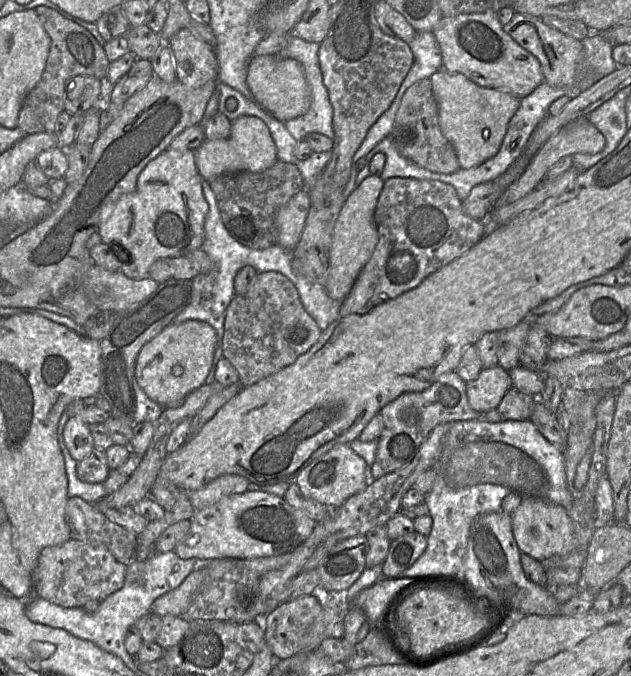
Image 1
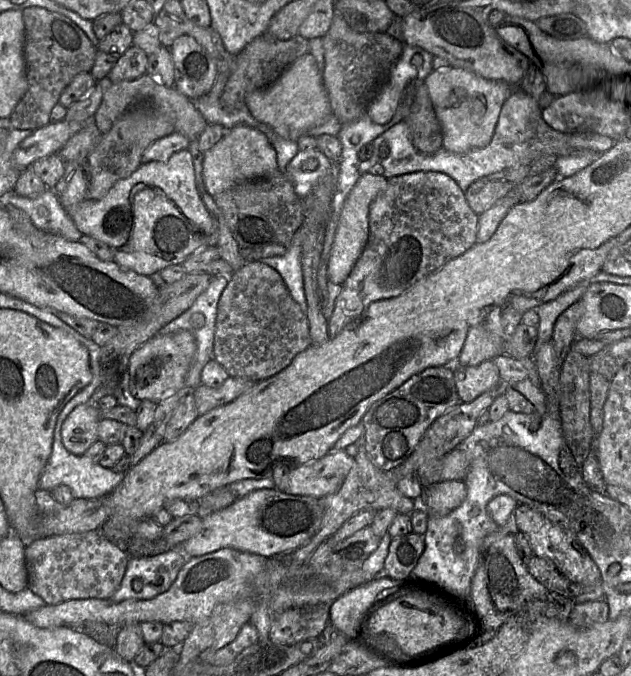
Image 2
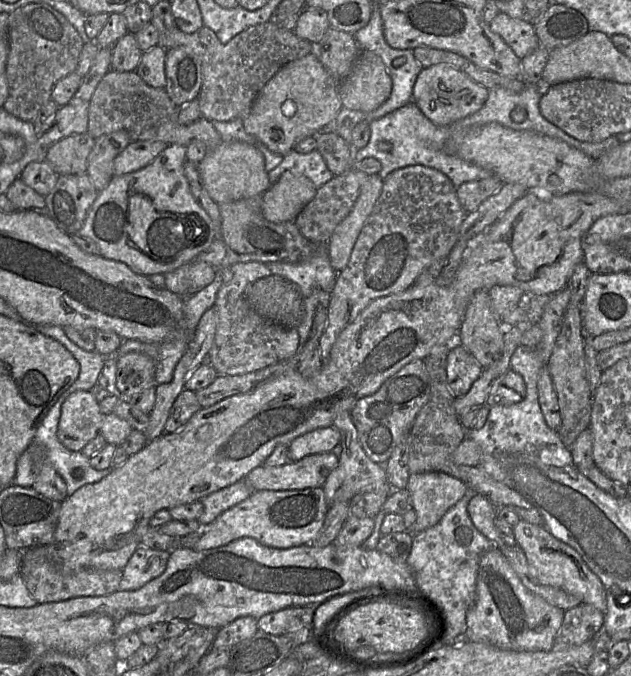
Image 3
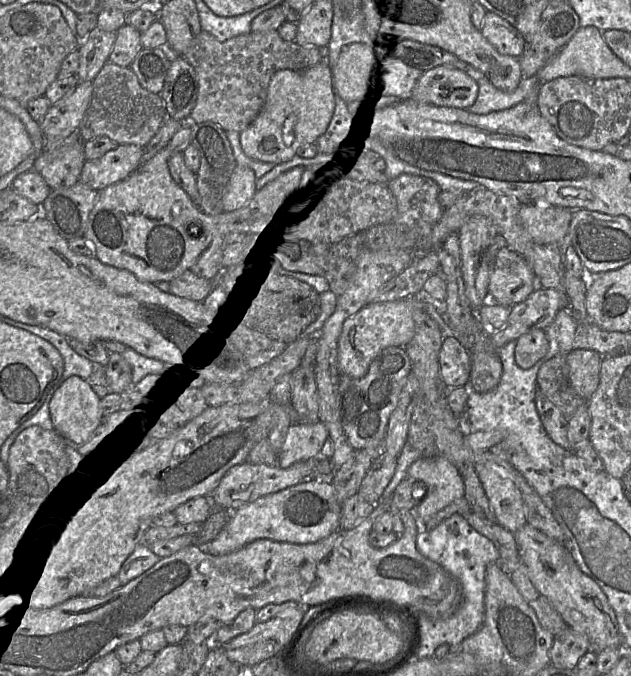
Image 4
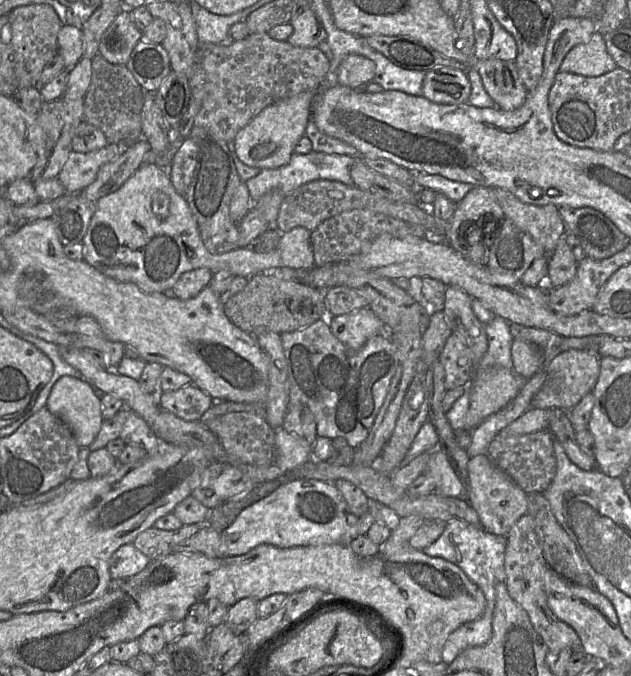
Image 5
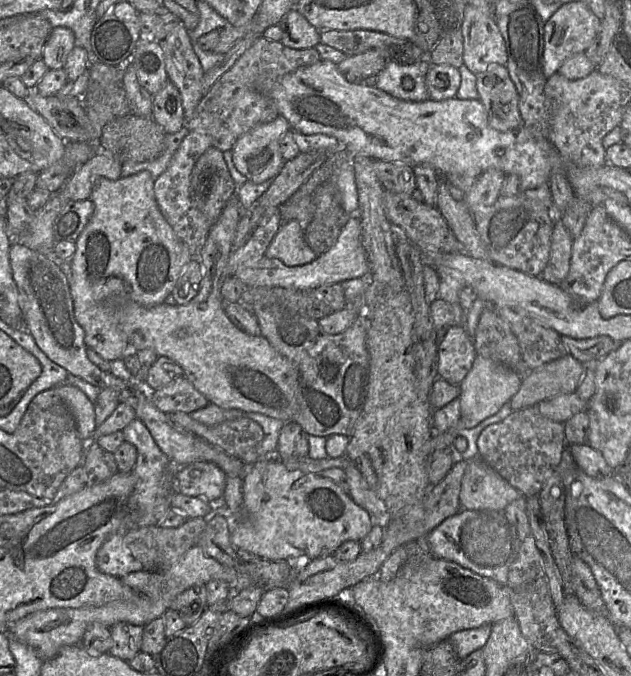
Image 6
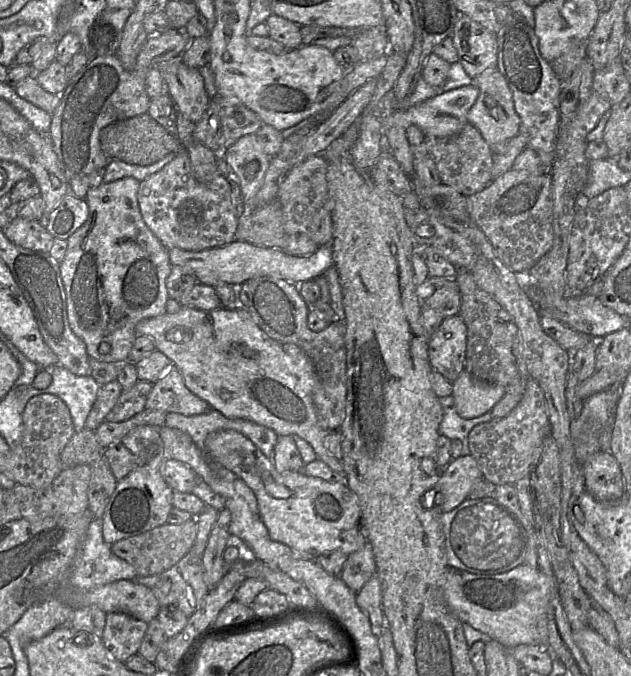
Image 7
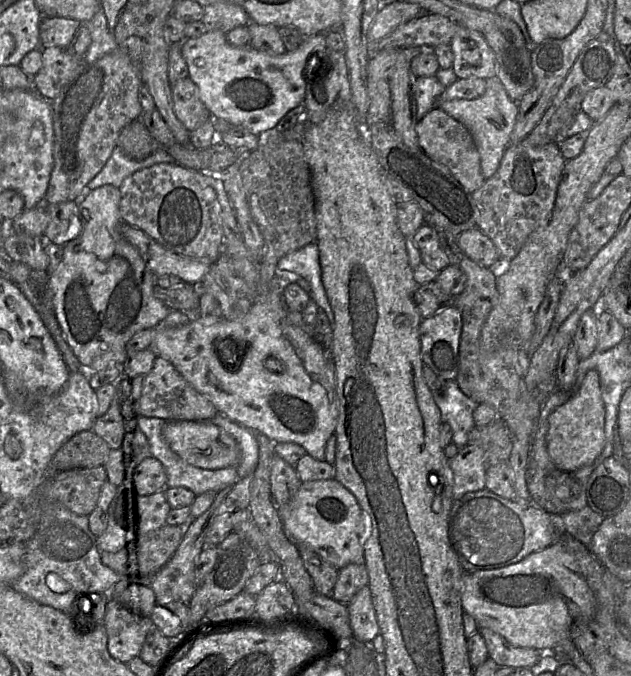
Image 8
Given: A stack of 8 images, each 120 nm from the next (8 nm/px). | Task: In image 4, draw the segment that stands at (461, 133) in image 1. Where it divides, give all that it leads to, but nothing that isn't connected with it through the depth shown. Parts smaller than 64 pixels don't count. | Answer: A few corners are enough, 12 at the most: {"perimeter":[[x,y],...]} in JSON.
{"perimeter":[[438,66],[422,73],[411,99],[469,109],[478,83]]}

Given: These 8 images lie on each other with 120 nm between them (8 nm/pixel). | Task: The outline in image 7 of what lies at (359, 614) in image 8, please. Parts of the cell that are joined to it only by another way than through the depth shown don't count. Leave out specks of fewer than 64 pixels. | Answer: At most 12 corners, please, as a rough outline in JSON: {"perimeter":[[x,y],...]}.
{"perimeter":[[376,573],[356,593],[378,637],[386,625]]}

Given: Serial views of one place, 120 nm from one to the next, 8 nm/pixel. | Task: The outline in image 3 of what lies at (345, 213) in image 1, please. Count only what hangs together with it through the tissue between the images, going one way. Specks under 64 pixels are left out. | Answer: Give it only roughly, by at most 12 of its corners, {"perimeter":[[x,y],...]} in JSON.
{"perimeter":[[369,175],[350,213],[327,243],[338,273],[350,259],[359,234],[383,187]]}

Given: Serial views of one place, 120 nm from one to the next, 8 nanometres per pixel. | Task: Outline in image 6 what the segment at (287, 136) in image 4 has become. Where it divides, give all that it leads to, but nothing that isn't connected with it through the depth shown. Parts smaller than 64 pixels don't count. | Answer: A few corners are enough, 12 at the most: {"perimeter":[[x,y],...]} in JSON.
{"perimeter":[[278,116],[252,128],[231,150],[247,181],[274,179],[285,162],[279,141],[288,121]]}

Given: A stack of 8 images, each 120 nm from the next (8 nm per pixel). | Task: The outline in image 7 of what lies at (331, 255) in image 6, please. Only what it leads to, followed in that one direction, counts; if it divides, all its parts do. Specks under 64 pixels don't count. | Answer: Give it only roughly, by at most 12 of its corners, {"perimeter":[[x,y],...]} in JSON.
{"perimeter":[[247,241],[202,251],[170,248],[172,266],[200,284],[274,276],[296,285],[334,266],[330,244],[309,256]]}

